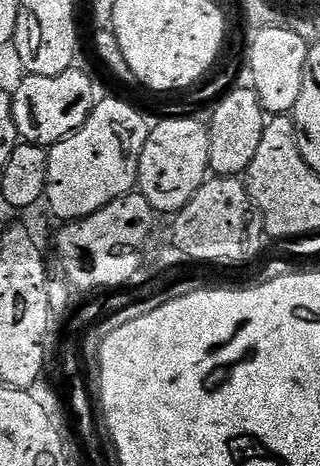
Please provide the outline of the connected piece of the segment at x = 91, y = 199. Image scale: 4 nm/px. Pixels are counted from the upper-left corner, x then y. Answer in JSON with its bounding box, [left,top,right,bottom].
[44,96,151,221]

